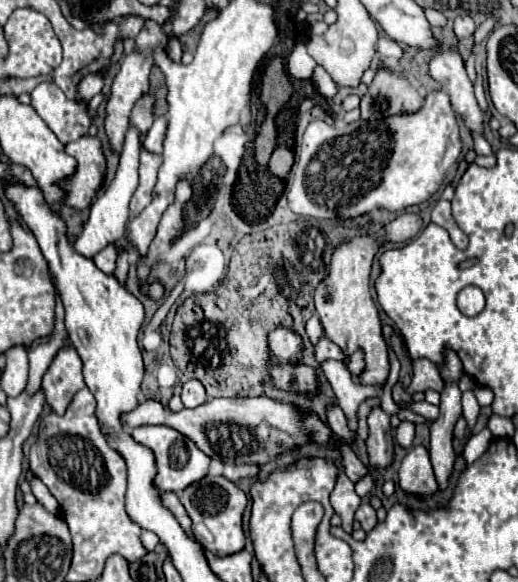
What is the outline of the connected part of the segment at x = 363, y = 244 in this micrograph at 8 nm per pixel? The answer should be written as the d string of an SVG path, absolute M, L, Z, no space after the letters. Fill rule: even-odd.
M405 212L397 216L393 222L389 222L379 234L375 236L361 236L355 240L347 240L339 250L335 250L331 258L331 272L329 276L317 286L315 290L315 310L319 314L325 338L341 348L345 354L343 364L349 362L351 354L361 350L365 368L361 374L351 374L355 384L375 384L383 386L389 374L389 360L387 360L387 342L381 336L381 320L377 314L377 308L373 304L371 292L369 292L369 274L371 274L371 260L375 256L375 250L385 242L407 242L415 238L421 230L421 216Z

